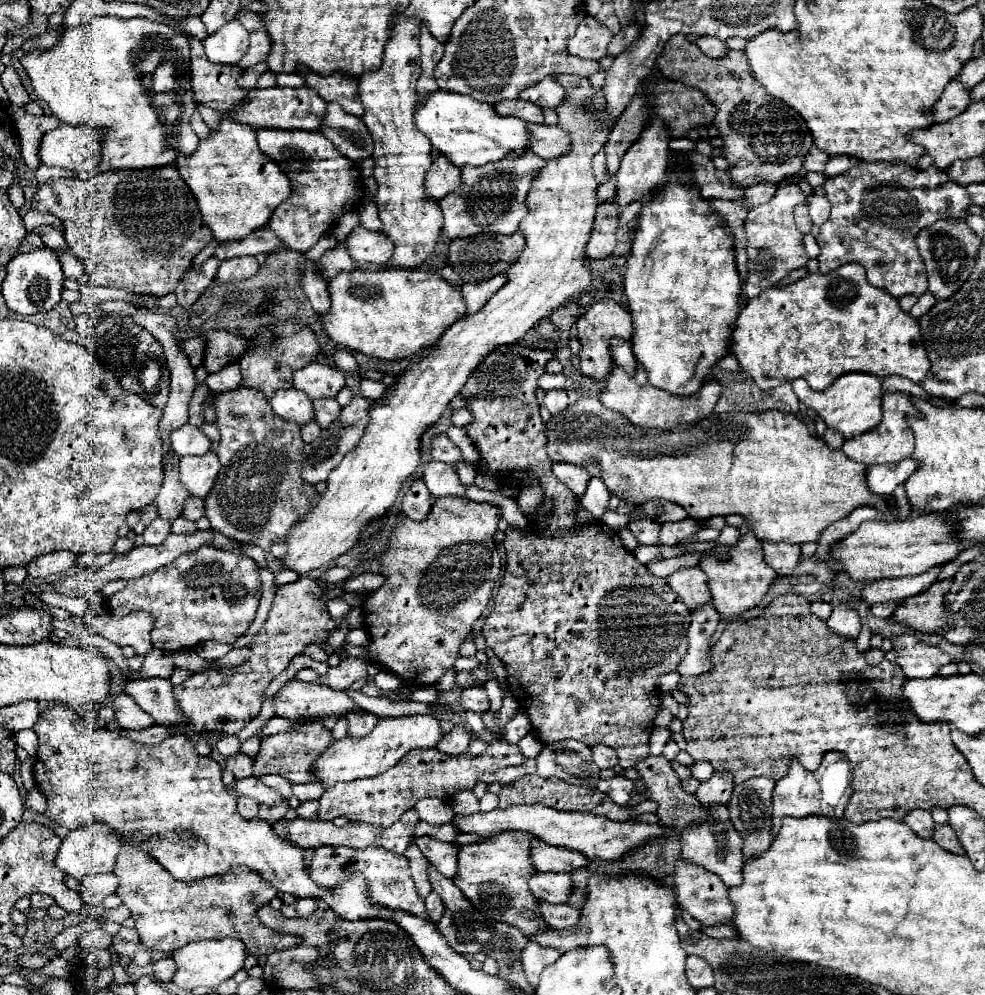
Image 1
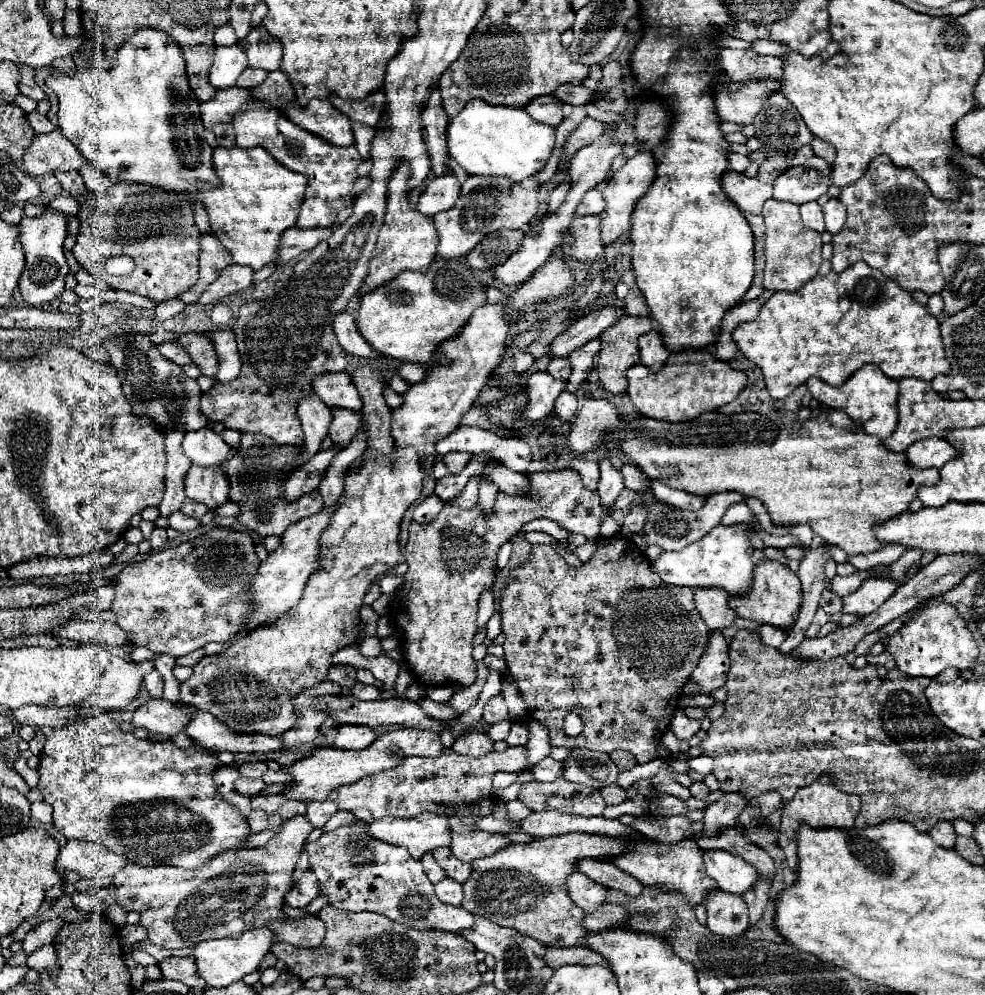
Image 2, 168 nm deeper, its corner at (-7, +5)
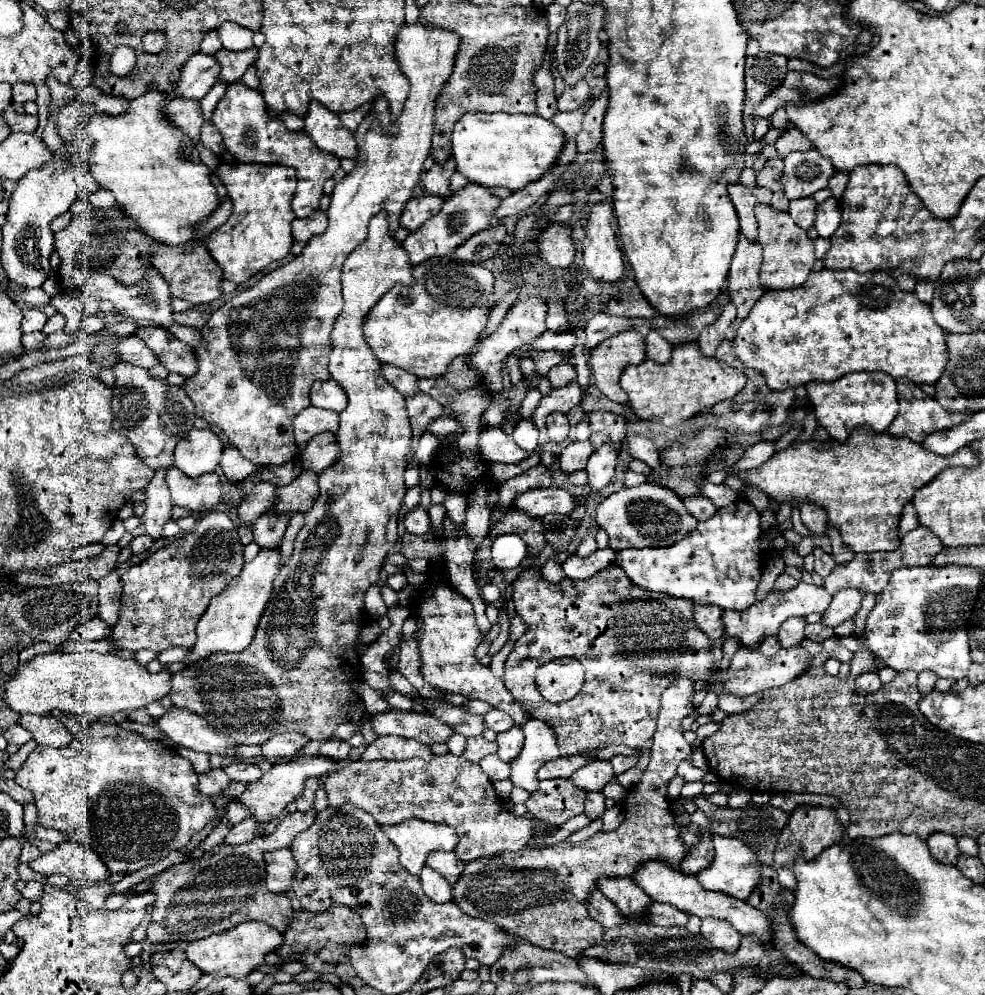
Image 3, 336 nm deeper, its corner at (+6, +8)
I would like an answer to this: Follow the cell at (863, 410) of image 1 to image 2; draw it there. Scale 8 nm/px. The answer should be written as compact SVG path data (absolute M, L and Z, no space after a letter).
M860 367L842 387L830 387L826 383L820 383L820 379L810 377L806 381L806 387L814 399L820 403L844 411L854 423L864 427L866 435L874 435L878 439L890 437L898 423L898 409L896 409L896 399L898 399L898 383L894 379L886 379L878 367Z

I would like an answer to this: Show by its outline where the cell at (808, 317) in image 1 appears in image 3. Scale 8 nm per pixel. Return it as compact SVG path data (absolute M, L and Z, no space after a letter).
M821 270L821 272L811 272L807 282L797 286L797 288L789 288L789 290L769 290L765 292L765 296L761 296L761 300L757 300L757 304L753 306L753 310L749 312L749 316L741 322L739 330L737 330L737 336L733 340L733 350L737 352L737 356L741 358L741 362L747 366L747 368L753 368L753 370L759 370L765 380L767 380L767 386L771 390L787 390L787 388L797 388L801 384L809 384L809 382L833 382L849 372L875 372L875 370L881 370L893 378L909 378L913 384L937 384L941 374L945 372L945 366L947 366L947 360L949 360L949 354L947 354L947 344L945 344L945 332L941 326L937 326L937 322L933 320L933 314L931 314L931 308L929 304L921 302L917 298L915 292L903 292L895 278L889 274L889 272L865 272L865 274L859 274L859 272L853 272L853 270Z

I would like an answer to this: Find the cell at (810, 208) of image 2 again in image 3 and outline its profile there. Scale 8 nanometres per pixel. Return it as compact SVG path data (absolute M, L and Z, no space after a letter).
M801 198L801 200L791 200L791 218L795 220L797 226L803 230L809 230L815 222L815 212L817 212L817 202L813 198Z

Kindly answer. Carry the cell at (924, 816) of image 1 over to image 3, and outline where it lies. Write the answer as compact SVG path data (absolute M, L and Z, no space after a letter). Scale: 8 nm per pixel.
M937 832L937 836L929 836L927 844L929 844L931 856L933 856L937 862L941 862L941 864L951 864L951 866L957 864L957 860L959 860L959 848L957 848L955 836Z

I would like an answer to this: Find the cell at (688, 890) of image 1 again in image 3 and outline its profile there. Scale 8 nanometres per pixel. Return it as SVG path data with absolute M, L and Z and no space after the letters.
M705 918L701 924L701 934L711 942L715 950L723 950L727 954L733 954L739 950L741 936L737 930L733 930L731 924L725 924L725 920Z

